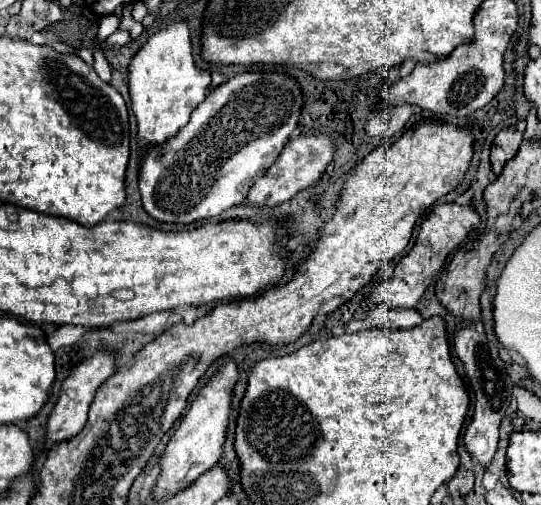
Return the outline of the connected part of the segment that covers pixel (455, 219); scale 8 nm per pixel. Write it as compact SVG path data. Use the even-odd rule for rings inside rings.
M448 203L448 205L434 207L432 213L422 221L414 247L395 266L392 279L384 281L382 285L378 285L372 291L376 303L382 303L386 307L412 309L418 303L418 299L424 295L426 287L438 277L446 257L466 239L466 235L476 225L480 225L480 219L478 219L478 213L474 211L472 205Z

